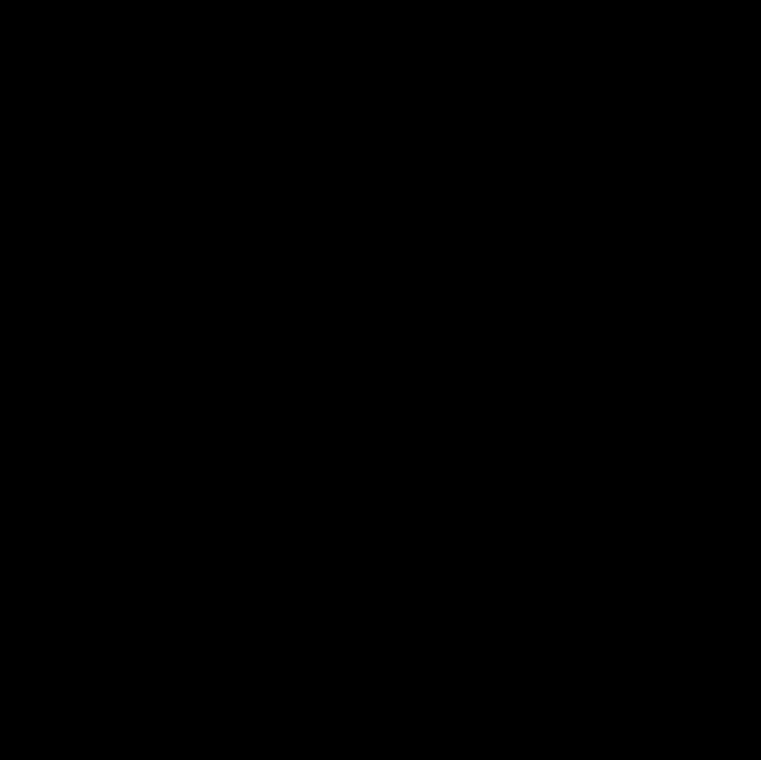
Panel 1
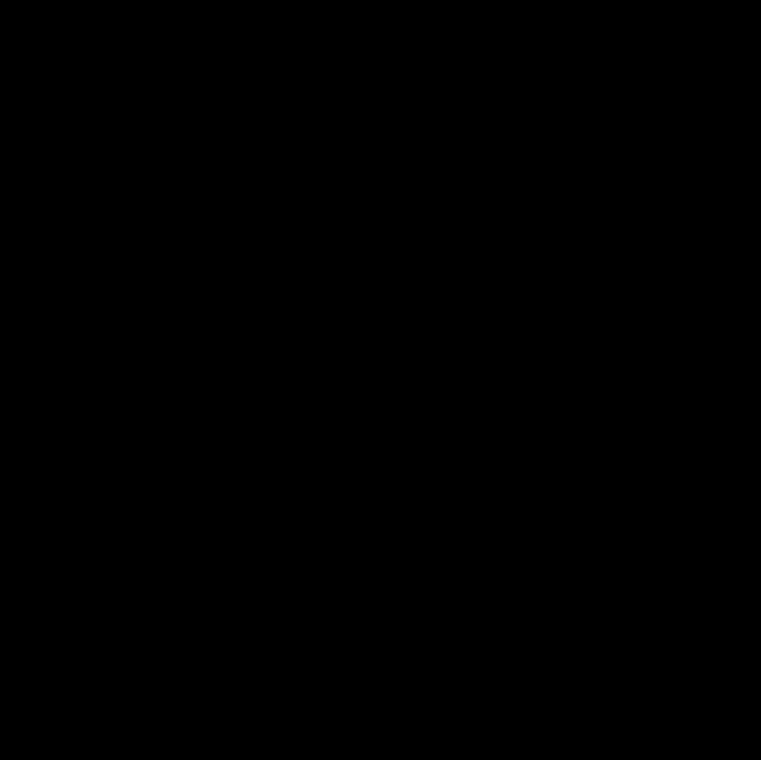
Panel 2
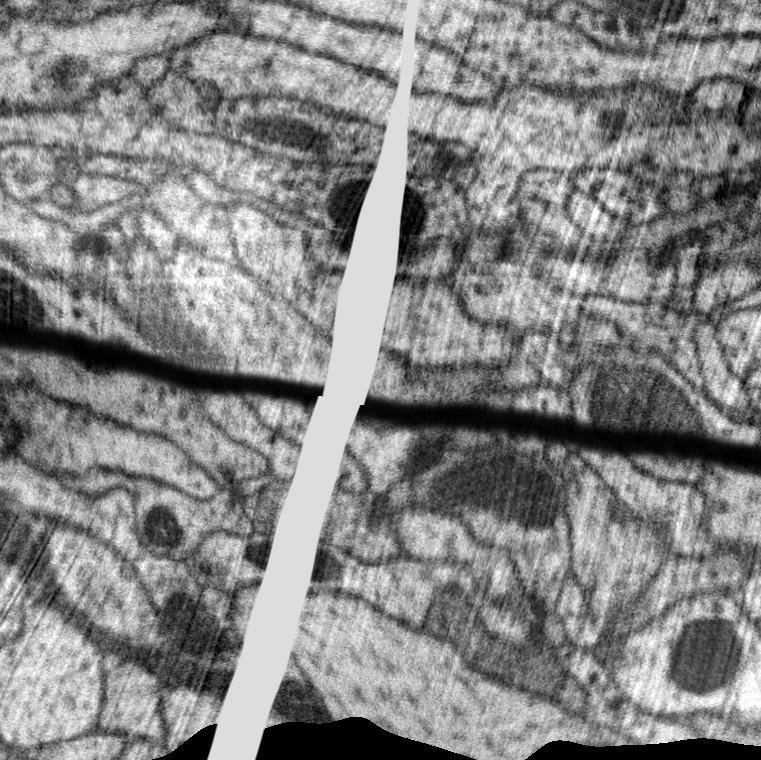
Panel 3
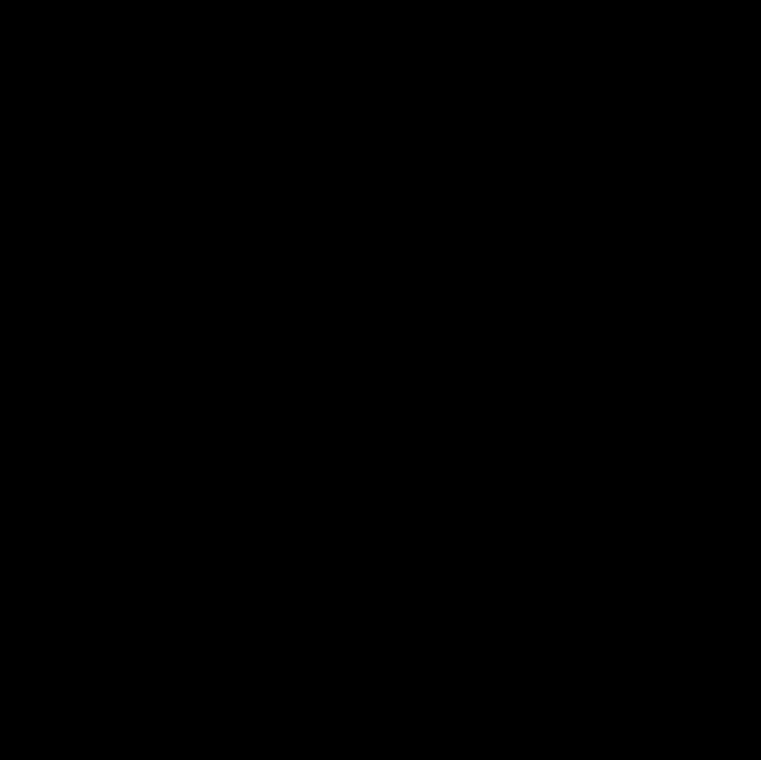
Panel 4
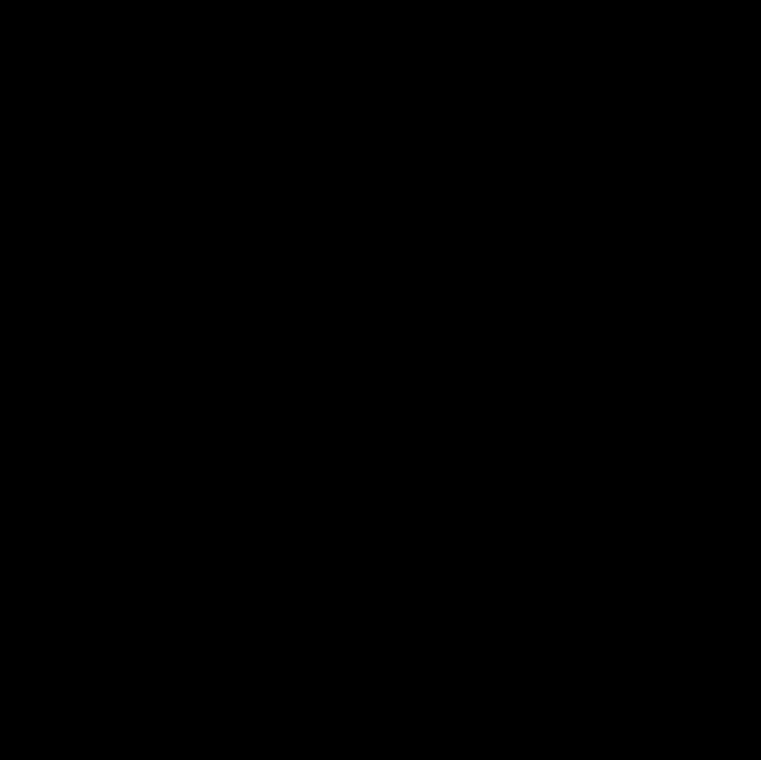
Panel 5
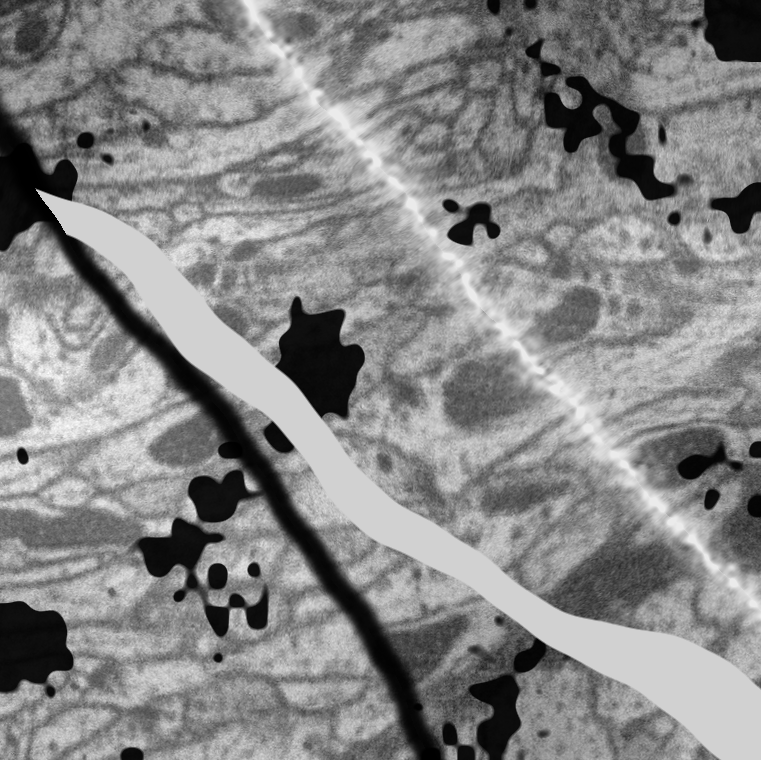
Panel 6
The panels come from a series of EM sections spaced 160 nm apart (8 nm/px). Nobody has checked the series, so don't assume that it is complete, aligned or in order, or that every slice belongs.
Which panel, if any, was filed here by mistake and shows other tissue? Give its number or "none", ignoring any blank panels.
none

